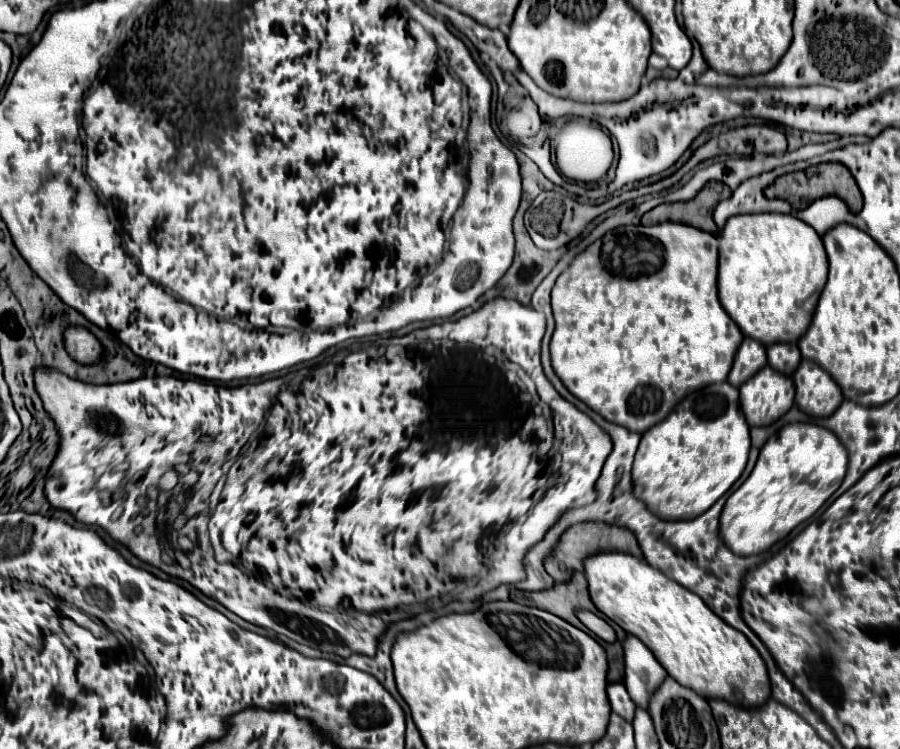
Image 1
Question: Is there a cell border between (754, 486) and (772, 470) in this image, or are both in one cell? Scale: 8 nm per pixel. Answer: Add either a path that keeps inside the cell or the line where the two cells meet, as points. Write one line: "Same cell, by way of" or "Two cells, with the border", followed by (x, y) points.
Same cell, by way of (762, 476)

